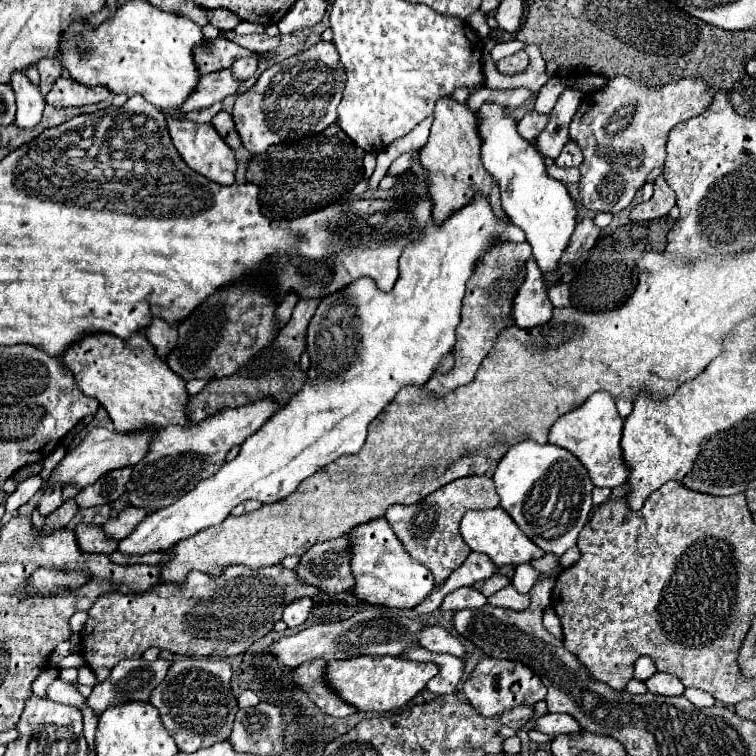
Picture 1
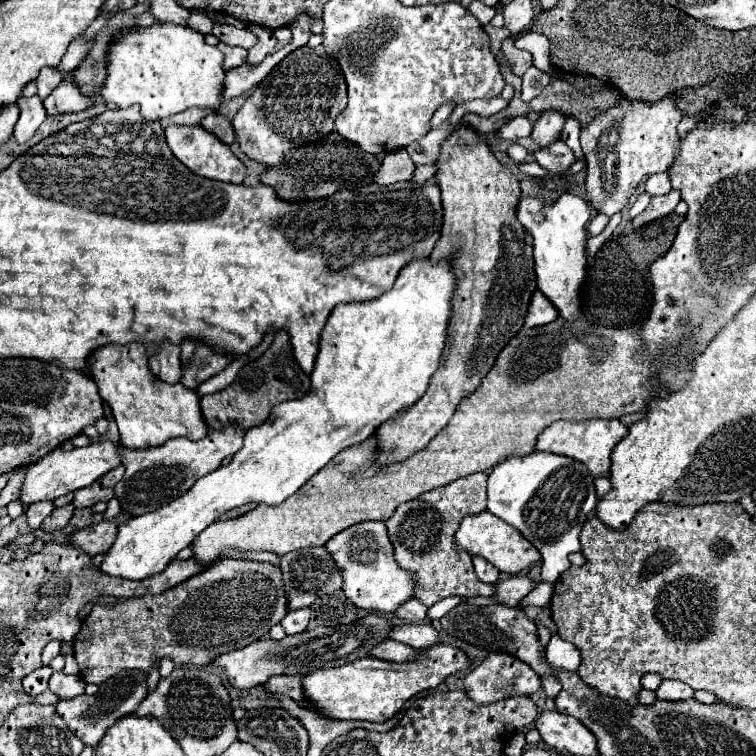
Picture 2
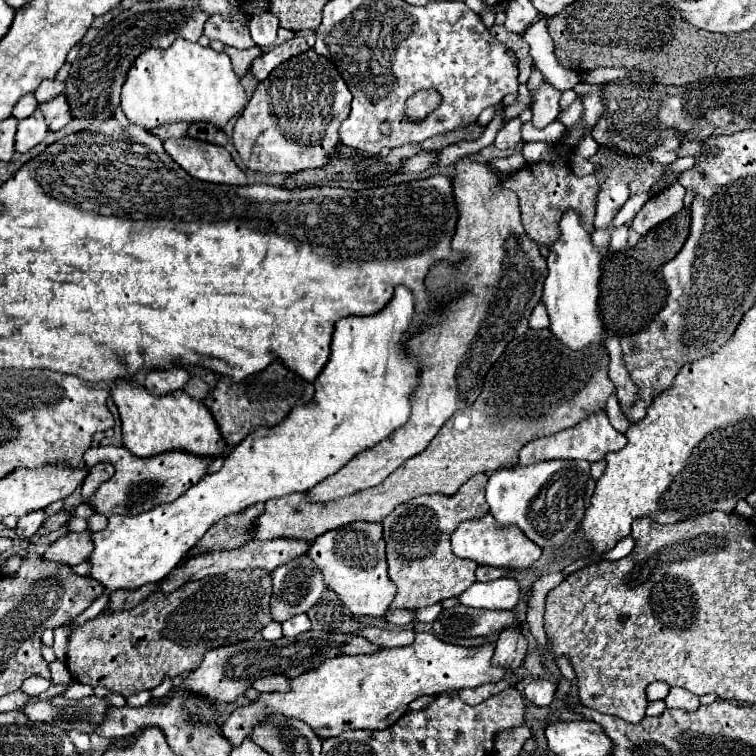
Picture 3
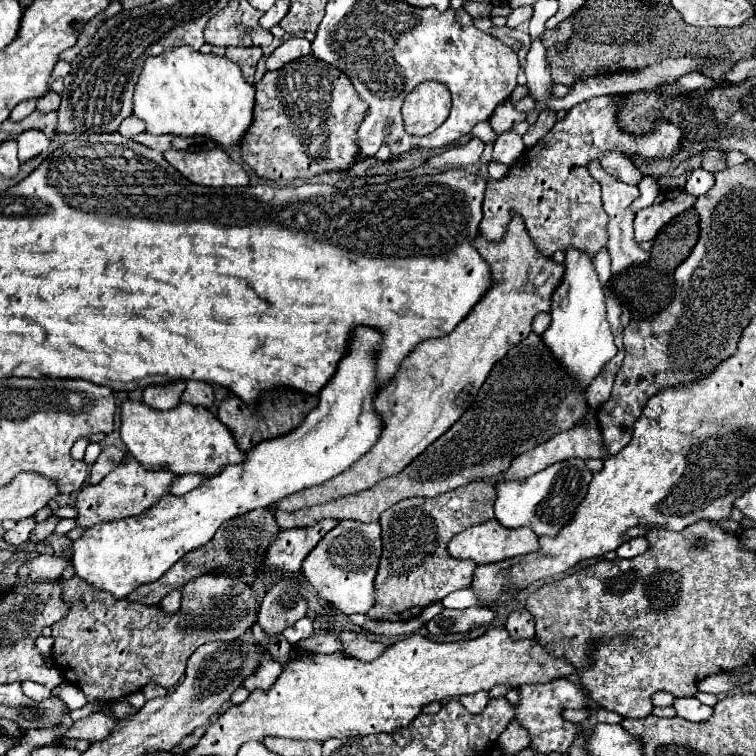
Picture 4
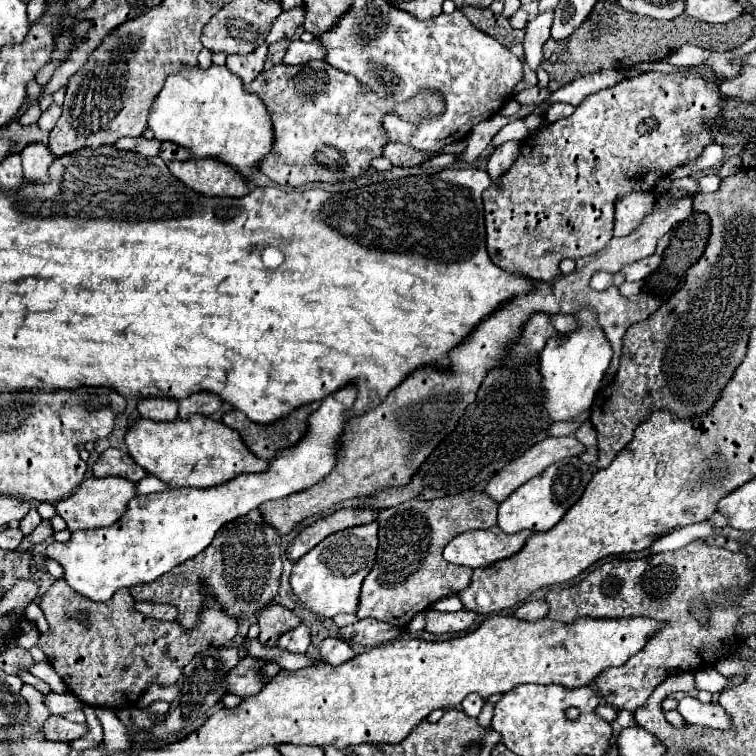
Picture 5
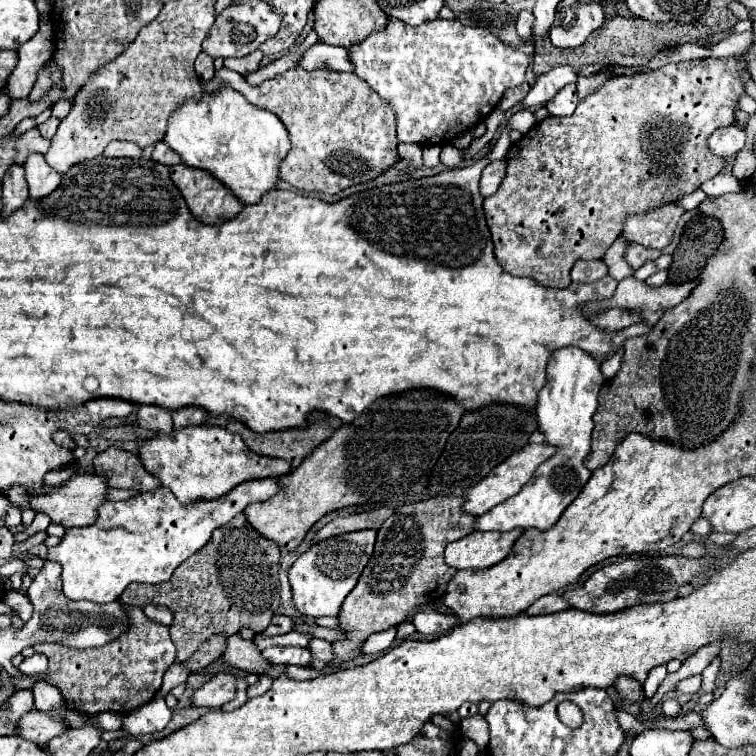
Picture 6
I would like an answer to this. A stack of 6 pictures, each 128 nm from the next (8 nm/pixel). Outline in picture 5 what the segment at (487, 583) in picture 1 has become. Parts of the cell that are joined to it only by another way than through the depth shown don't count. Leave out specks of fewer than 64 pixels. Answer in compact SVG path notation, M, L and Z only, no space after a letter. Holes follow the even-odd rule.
M468 490L456 496L436 498L432 502L410 500L392 506L378 516L378 554L372 570L364 578L360 590L360 604L356 616L376 618L392 626L406 626L418 612L428 610L436 600L464 590L470 582L472 570L454 566L442 558L444 546L458 534L468 530L484 530L496 524L498 504L488 500L484 492Z

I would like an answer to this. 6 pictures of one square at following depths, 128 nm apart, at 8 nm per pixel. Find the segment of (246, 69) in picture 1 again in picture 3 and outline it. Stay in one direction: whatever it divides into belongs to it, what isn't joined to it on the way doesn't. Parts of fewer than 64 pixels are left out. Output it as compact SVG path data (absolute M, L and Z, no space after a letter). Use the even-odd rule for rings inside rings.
M272 12L256 14L250 20L252 38L254 38L256 46L260 46L262 50L266 50L268 46L272 46L276 42L276 30L278 30L278 20L276 20L276 16L272 16Z

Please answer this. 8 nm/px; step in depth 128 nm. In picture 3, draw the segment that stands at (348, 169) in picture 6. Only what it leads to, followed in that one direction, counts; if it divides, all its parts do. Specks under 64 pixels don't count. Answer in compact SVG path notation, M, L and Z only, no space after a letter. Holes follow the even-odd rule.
M308 50L274 68L270 76L258 84L252 100L234 126L234 148L238 150L242 162L254 172L294 174L300 170L324 166L340 144L338 128L344 118L348 118L350 102L352 94L336 66L328 58L316 54L314 50ZM433 89L420 90L412 98L408 98L406 114L412 114L412 120L424 120L428 112L434 112L436 104L440 104L440 95Z

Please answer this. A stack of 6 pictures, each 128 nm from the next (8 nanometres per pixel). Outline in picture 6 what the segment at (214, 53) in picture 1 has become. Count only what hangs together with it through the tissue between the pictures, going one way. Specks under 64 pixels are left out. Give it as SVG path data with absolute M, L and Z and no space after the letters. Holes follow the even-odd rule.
M256 50L256 52L252 52L252 54L244 56L244 58L228 58L228 60L224 60L224 66L230 68L230 70L234 70L234 72L238 72L238 74L254 72L254 70L260 68L262 56L264 56L264 54L262 54L260 50Z

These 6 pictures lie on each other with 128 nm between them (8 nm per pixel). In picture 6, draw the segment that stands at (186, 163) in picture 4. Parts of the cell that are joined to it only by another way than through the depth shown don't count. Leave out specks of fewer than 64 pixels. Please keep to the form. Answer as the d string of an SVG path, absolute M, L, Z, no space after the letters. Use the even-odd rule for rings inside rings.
M178 164L170 166L170 178L184 196L190 212L204 224L228 222L244 208L242 202L224 188L224 184L204 170Z

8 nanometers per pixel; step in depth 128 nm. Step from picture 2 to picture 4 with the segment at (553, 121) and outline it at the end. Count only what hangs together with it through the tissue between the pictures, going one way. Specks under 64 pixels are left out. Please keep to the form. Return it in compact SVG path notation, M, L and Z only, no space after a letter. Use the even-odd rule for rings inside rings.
M540 38L532 40L532 46L526 56L526 78L528 78L528 88L530 96L534 100L548 100L552 98L550 88L552 88L552 76L550 76L550 66L546 62L546 48L542 46Z

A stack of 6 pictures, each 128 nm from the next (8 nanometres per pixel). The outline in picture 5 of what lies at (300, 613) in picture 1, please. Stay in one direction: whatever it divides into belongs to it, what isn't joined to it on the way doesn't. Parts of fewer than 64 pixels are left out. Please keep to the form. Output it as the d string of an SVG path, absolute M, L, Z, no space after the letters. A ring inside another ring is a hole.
M300 624L298 628L286 632L284 636L280 636L280 640L276 642L278 648L284 648L286 652L296 652L296 654L304 654L306 648L310 646L310 628Z

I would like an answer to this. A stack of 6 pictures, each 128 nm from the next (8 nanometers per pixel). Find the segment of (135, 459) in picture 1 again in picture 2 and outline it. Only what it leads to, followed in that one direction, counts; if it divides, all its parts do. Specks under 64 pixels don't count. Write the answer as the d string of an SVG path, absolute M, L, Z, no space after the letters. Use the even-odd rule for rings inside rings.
M94 442L86 448L74 448L70 452L56 448L42 460L38 460L36 464L28 466L24 484L20 486L18 500L24 506L30 506L40 500L56 500L58 496L64 496L68 492L76 492L78 488L90 486L92 482L96 482L100 476L104 476L108 470L112 470L116 466L120 466L120 456L118 456L116 444L112 444L112 442Z

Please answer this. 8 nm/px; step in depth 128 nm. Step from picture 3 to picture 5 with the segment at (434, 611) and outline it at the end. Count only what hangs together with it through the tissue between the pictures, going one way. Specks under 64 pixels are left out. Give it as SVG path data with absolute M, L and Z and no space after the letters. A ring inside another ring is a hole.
M374 618L358 620L356 624L340 628L340 638L344 638L350 644L360 644L360 646L380 646L384 642L390 642L400 636L400 628L394 628L390 624L378 622Z

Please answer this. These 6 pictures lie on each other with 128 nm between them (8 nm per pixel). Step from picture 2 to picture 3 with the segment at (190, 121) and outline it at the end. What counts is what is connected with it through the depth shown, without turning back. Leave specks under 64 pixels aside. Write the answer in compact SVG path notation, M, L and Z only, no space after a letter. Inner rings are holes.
M176 122L176 124L164 124L160 128L154 128L152 134L158 136L160 140L170 140L170 138L182 138L188 130L188 124L184 122Z

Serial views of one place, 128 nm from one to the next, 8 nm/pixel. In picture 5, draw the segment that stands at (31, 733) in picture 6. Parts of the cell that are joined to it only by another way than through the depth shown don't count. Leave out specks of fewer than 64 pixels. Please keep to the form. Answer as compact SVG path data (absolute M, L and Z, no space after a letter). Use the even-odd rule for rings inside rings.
M48 716L40 732L44 734L46 740L52 740L52 742L72 742L82 734L86 734L86 724L68 722L64 716Z

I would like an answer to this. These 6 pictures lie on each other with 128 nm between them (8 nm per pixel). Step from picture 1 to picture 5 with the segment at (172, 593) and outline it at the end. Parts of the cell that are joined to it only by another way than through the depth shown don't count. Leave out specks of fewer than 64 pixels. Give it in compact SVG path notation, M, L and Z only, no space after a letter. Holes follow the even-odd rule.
M56 580L48 588L48 592L42 596L40 608L46 614L50 628L46 634L40 634L40 640L36 642L36 646L40 646L44 650L44 654L48 656L50 664L54 666L56 674L62 678L66 688L76 698L80 698L82 704L96 706L96 708L120 710L126 706L126 702L128 702L128 706L134 706L138 702L138 698L152 684L160 684L160 686L176 684L178 678L182 676L184 666L192 660L192 656L196 656L204 648L224 646L238 634L238 622L234 618L226 616L214 598L204 602L200 624L192 632L184 632L176 620L164 622L164 620L142 616L134 608L134 600L126 588L116 592L116 596L112 596L112 600L106 600L104 604L100 604L100 602L92 602L92 600L72 592L72 588L68 588L68 584L64 580ZM76 614L88 614L90 616L88 624L80 624L78 620L74 620L72 616L76 616Z

